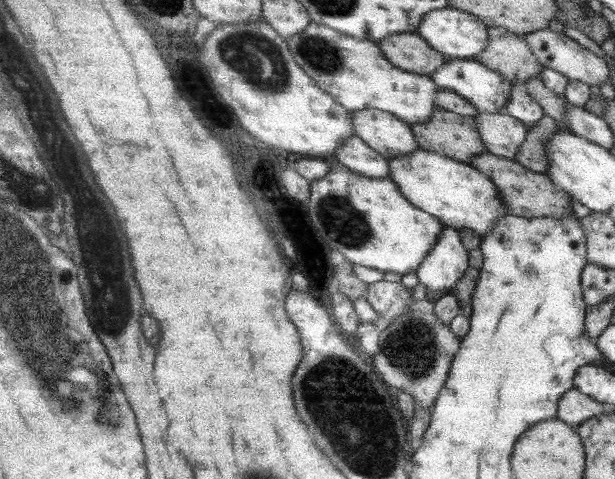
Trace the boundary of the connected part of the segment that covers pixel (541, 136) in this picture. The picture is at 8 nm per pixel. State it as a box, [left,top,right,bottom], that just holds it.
[516,113,558,174]

